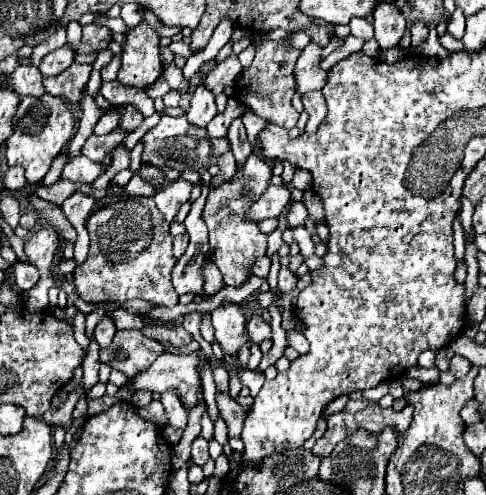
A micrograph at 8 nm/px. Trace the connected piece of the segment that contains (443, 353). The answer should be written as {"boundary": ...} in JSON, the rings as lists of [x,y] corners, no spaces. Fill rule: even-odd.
{"boundary":[[[449,347],[442,348],[436,353],[435,366],[440,371],[447,371],[449,369],[451,358],[453,358],[454,355],[454,351]]]}

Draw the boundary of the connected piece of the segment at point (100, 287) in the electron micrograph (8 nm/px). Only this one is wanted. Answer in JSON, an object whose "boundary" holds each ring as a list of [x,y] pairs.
{"boundary":[[[130,196],[122,198],[108,208],[96,210],[88,218],[88,234],[90,234],[90,252],[84,264],[74,270],[74,286],[78,296],[88,304],[108,304],[108,302],[126,302],[130,298],[142,298],[162,306],[176,306],[178,294],[172,288],[172,268],[176,266],[176,258],[172,254],[172,236],[168,232],[168,222],[160,214],[154,204],[154,198],[148,196]]]}

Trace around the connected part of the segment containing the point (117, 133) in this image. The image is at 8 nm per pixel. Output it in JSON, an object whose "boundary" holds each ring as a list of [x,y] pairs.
{"boundary":[[[116,128],[114,132],[106,134],[106,136],[96,136],[96,134],[92,134],[92,136],[86,140],[86,144],[82,146],[82,154],[100,164],[100,160],[106,156],[106,152],[112,152],[112,148],[118,146],[124,138],[126,138],[126,132],[124,132],[122,128]]]}

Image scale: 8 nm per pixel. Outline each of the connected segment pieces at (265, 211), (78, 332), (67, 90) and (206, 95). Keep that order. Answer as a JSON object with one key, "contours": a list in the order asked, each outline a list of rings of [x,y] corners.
{"contours":[[[[270,184],[268,190],[260,196],[260,200],[256,200],[256,204],[252,204],[252,208],[246,214],[246,220],[262,222],[266,218],[276,218],[288,200],[290,200],[290,192],[286,190],[286,186]]],[[[78,311],[76,316],[73,318],[74,337],[75,340],[82,346],[83,350],[85,350],[86,346],[88,346],[89,344],[89,339],[85,334],[85,320],[86,315],[83,314],[81,311]]],[[[72,62],[64,72],[58,76],[44,78],[44,88],[52,96],[66,96],[70,104],[80,100],[80,92],[86,86],[92,72],[92,64],[76,64]]],[[[200,84],[196,88],[196,92],[192,94],[190,100],[190,110],[188,110],[188,122],[194,126],[202,126],[206,128],[208,122],[218,114],[216,110],[216,102],[214,102],[214,94],[210,88],[206,88],[204,84]]]]}

